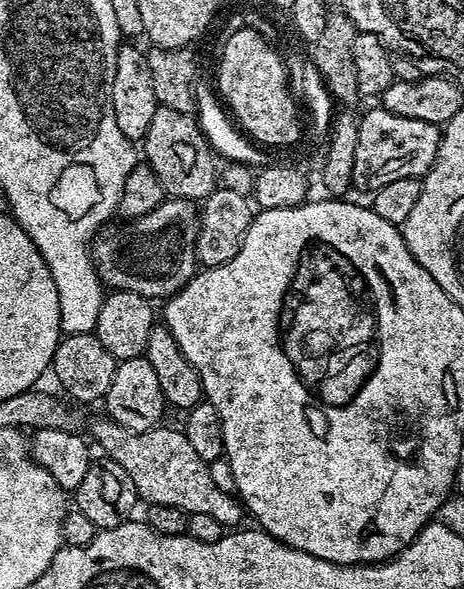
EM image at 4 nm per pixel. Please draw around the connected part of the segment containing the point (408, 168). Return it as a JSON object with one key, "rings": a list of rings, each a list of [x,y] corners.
{"rings":[[[382,106],[370,109],[358,120],[353,185],[360,187],[365,194],[371,194],[386,186],[386,182],[394,182],[394,178],[427,176],[436,161],[441,135],[441,125],[422,122],[418,118],[402,118],[390,114],[390,110]]]}

